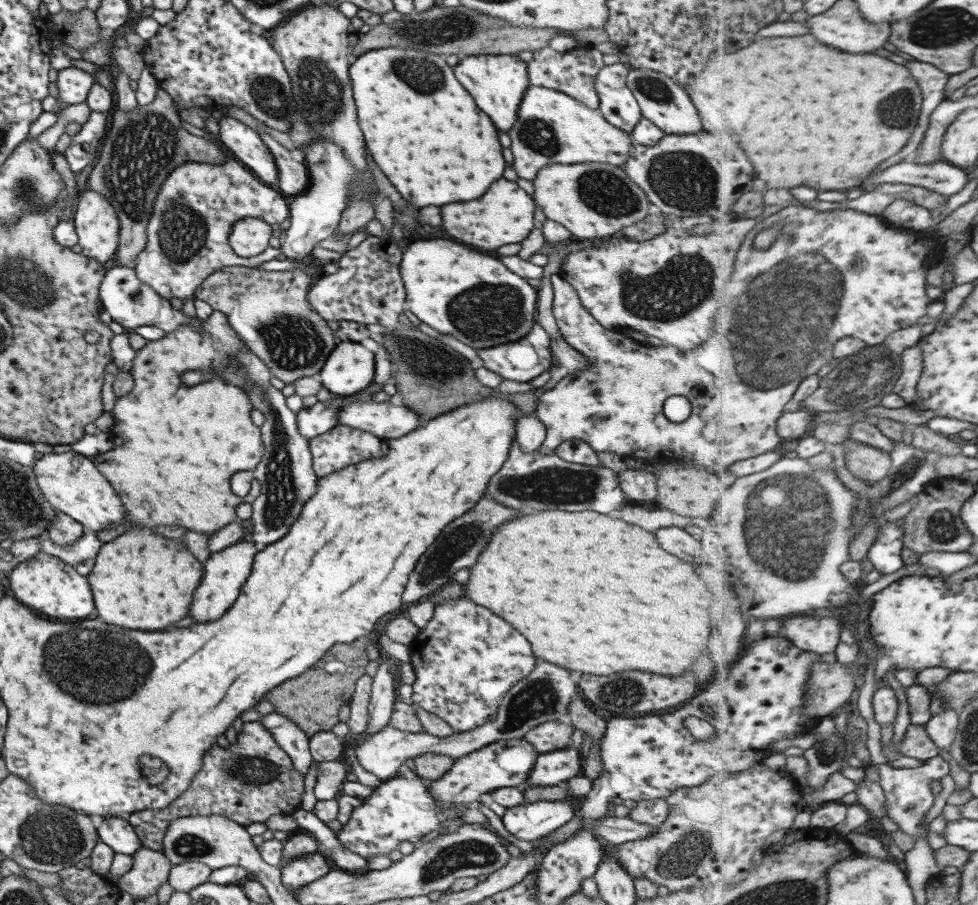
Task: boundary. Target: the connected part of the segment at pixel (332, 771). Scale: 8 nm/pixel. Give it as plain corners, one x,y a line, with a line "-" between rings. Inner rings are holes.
336,760
320,763
314,791
317,800
337,799
341,794
341,786
346,779
346,773
349,771
346,764

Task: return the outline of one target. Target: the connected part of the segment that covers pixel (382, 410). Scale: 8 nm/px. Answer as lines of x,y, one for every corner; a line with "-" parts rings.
399,401
347,402
339,408
339,424
372,433
380,439
395,439
421,426
418,414

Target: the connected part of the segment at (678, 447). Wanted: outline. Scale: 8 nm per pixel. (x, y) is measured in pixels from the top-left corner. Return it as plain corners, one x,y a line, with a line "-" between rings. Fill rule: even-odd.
791,205
791,206
786,206
786,207
785,207
785,208
783,208
783,209
782,209
782,210
781,210
781,211
780,211
780,212
778,212
778,213
775,213
775,214
773,214
773,215
772,215
772,216
770,216
770,217
768,217
768,218
767,218
767,219
765,219
765,220
763,220
763,221
761,221
761,222
760,222
760,223
759,223
759,225
758,225
758,226
757,226
757,228
755,228
755,229
754,229
754,230
753,230
753,231
752,231
752,232
750,232
750,233
749,233
749,234
748,234
748,235
746,235
746,239
745,239
745,241
744,241
744,242
743,242
743,245
742,245
742,246
741,246
741,249
740,249
740,250
739,250
739,253
738,253
738,254
737,254
737,260
736,260
736,261
737,261
737,265
736,265
736,273
735,273
735,275
734,275
734,276
733,276
733,280
732,280
732,282
729,282
729,283
728,283
728,285
727,285
727,287
726,287
726,288
725,288
725,289
723,289
723,290
722,290
722,292
724,292
724,298
726,298
726,296
728,296
728,298
730,298
730,300
722,300
722,302
724,302
724,304
732,304
732,308
734,308
734,312
730,312
730,332
728,332
728,334
730,334
730,336
726,336
726,312
718,312
718,310
720,310
720,308
722,308
722,306
720,306
720,307
719,307
719,308
718,308
718,309
717,309
717,311
716,311
716,314
718,314
718,316
716,316
716,318
718,318
718,324
715,324
715,328
718,328
718,332
716,332
716,331
715,331
715,333
714,333
714,334
712,334
712,335
710,335
710,336
709,336
709,337
708,337
708,338
707,338
707,339
706,339
706,340
705,340
705,341
703,341
703,342
702,342
702,343
700,343
700,344
697,344
697,345
693,345
693,346
692,346
692,348
691,348
691,349
690,349
690,350
688,350
688,351
686,351
686,350
680,350
680,349
679,349
679,348
676,348
676,347
675,347
675,346
672,346
672,345
668,345
668,344
663,344
663,345
662,345
662,347
654,347
654,346
651,346
651,345
650,345
650,344
642,344
642,343
636,343
636,342
635,342
635,341
633,341
633,340
632,340
632,339
630,339
630,338
628,338
628,337
626,337
626,335
625,335
625,331
621,331
621,330
619,330
619,329
617,329
617,330
608,330
608,329
607,329
607,328
604,328
604,327
603,327
603,326
602,326
602,325
601,325
601,324
600,324
600,323
599,323
599,322
598,322
598,321
597,321
597,320
596,320
596,319
595,319
595,318
594,318
594,317
593,317
593,316
592,316
592,315
591,315
591,314
590,314
590,313
589,313
589,312
588,312
588,311
587,311
587,310
586,310
586,309
585,309
585,308
584,308
584,307
583,307
583,306
582,306
582,303
581,303
581,300
580,300
580,299
579,299
579,296
578,296
578,295
577,295
577,292
576,292
576,289
575,289
575,288
574,288
574,287
573,287
573,286
572,286
572,285
571,285
571,284
568,284
568,283
567,283
567,282
566,282
566,281
565,281
565,280
562,280
562,277
561,277
561,276
560,276
560,275
558,275
558,274
553,274
553,275
552,275
552,276
551,276
551,282
552,282
552,288
553,288
553,291
554,291
554,299
553,299
553,307
552,307
552,310
553,310
553,314
554,314
554,316
555,316
555,319
556,319
556,322
557,322
557,325
558,325
558,328
559,328
559,331
560,331
560,332
561,332
561,335
562,335
562,336
563,336
563,337
564,337
564,340
566,340
566,342
568,342
568,344
570,344
570,346
573,346
573,347
574,347
574,348
576,348
576,350
579,350
579,351
580,351
580,352
581,352
581,353
582,353
582,354
583,354
583,355
584,355
584,356
587,356
587,357
588,357
588,358
589,358
589,361
590,361
590,362
591,362
591,366
589,366
589,368
585,368
585,370
577,370
577,372
576,372
576,373
575,373
575,374
569,374
569,375
568,375
568,376
565,376
565,377
564,377
564,378
563,378
563,379
562,379
562,380
560,380
560,382
559,382
559,383
558,383
558,384
556,384
556,386
554,386
554,388
551,388
551,389
550,389
550,390
547,390
547,391
545,391
545,392
544,392
544,393
542,393
542,395
541,395
541,396
540,396
540,397
539,397
539,400
538,400
538,403
537,403
537,408
536,408
536,413
534,413
534,414
535,414
535,415
536,415
536,416
537,416
537,417
538,417
538,418
539,418
539,419
540,419
540,420
541,420
541,421
542,421
542,422
543,422
543,425
544,425
544,426
545,426
545,427
546,427
546,430
545,430
545,433
546,433
546,438
545,438
545,439
544,439
544,442
543,442
543,443
542,443
542,446
541,446
541,448
540,448
540,450
541,450
541,453
544,453
544,454
548,454
548,453
554,453
554,451
555,451
555,450
556,450
556,447
557,447
557,446
560,446
560,443
563,443
563,442
566,442
566,441
567,441
567,440
572,440
572,439
580,439
580,440
583,440
583,441
584,441
584,442
587,442
587,443
588,443
588,444
590,444
590,445
591,445
591,447
592,447
592,450
595,450
595,451
596,451
596,452
614,452
614,454
621,454
621,455
632,455
632,456
633,456
633,455
636,455
636,456
637,456
637,458
638,458
638,459
646,459
646,460
648,460
648,459
650,459
650,458
651,458
651,459
652,459
652,458
658,458
658,456
660,456
660,454
664,454
664,456
674,456
674,457
680,457
680,456
684,456
684,458
686,458
686,461
687,461
687,462
689,462
689,463
690,463
690,465
693,465
693,466
694,466
694,467
696,467
696,468
698,468
698,469
699,469
699,470
705,470
705,471
708,471
708,472
709,472
709,473
712,473
712,472
714,472
714,474
717,474
717,475
723,475
723,476
726,476
726,474
728,474
728,472
730,472
730,471
731,471
731,468
730,468
730,466
733,466
733,465
734,465
734,464
736,464
736,462
740,462
740,461
742,461
742,460
748,460
748,458
756,458
756,456
760,456
760,455
761,455
761,454
766,454
766,453
767,453
767,452
772,452
772,451
774,451
774,450
776,450
776,448
778,448
778,446
780,446
780,444
783,444
783,442
784,442
784,439
783,439
783,438
782,438
782,435
781,435
781,434
780,434
780,432
779,432
779,418
780,418
780,417
781,417
781,416
782,416
782,415
783,415
783,414
784,414
784,413
785,413
785,412
786,412
786,410
785,410
785,408
786,408
786,406
788,406
788,404
790,404
790,403
791,403
791,402
792,402
792,400
793,400
793,398
794,398
794,396
795,396
795,395
797,395
797,394
798,394
798,389
799,389
799,388
800,388
800,387
801,387
801,386
802,386
802,383
803,383
803,382
804,382
804,381
805,381
805,380
806,380
806,378
808,378
808,377
809,377
809,376
810,376
810,375
816,375
816,374
818,374
818,372
822,372
822,368
826,368
826,364
830,364
830,361
834,361
834,360
836,360
836,358
835,358
835,346
836,346
836,343
837,343
837,342
838,342
838,341
839,341
839,340
842,340
842,339
845,339
845,338
846,338
846,337
850,337
850,336
852,336
852,337
858,337
858,338
861,338
861,339
862,339
862,340
865,340
865,341
866,341
866,342
867,342
867,343
868,343
868,344
869,344
869,345
882,345
882,344
883,344
883,343
884,343
884,342
885,342
885,340
886,340
886,338
888,338
888,336
890,336
890,335
892,335
892,334
893,334
893,332
898,332
898,331
901,331
901,330
902,330
902,329
903,329
903,328
908,328
908,327
911,327
911,326
914,326
914,325
918,325
918,322
920,322
920,318
924,318
924,316
926,316
926,314
928,314
928,306
930,306
930,305
931,305
931,304
930,304
930,302
932,302
932,298
930,298
930,296
928,296
928,272
930,272
930,270
931,270
931,269
930,269
930,266
928,266
928,254
930,254
930,252
924,252
924,250
916,250
916,242
918,242
918,240
926,240
926,239
927,239
927,237
928,237
928,232
922,232
922,231
912,231
912,230
908,230
908,229
904,229
904,228
899,228
899,227
896,227
896,226
893,226
893,225
892,225
892,224
889,224
889,222
888,222
888,221
886,221
886,220
885,220
885,218
884,218
884,217
883,217
883,216
880,216
880,215
872,215
872,214
870,214
870,213
866,213
866,212
860,212
860,211
859,211
859,210
852,210
852,209
845,209
845,210
844,210
844,209
836,209
836,210
829,210
829,211
818,211
818,210
816,210
816,209
814,209
814,208
809,208
809,207
803,207
803,206
802,206
802,205
799,205
799,206
796,206
796,205
-
779,222
781,222
781,223
783,223
783,229
782,229
782,230
781,230
781,232
780,232
780,234
779,234
779,235
778,235
778,238
777,238
777,240
776,240
776,242
775,242
775,243
774,243
774,244
773,244
773,245
772,245
772,246
771,246
771,247
770,247
770,248
769,248
769,249
766,249
766,250
762,250
762,249
757,249
757,248
756,248
756,246
754,246
754,240
756,240
756,234
757,234
757,233
758,233
758,232
762,232
762,230
766,230
766,228
772,228
772,226
774,226
774,224
775,224
775,223
776,223
776,224
778,224
778,223
779,223
-
672,395
674,395
674,396
685,396
685,397
686,397
686,398
687,398
687,399
689,399
689,401
690,401
690,406
691,406
691,413
690,413
690,416
689,416
689,417
688,417
688,418
686,418
686,420
683,420
683,421
682,421
682,422
677,422
677,423
675,423
675,422
672,422
672,421
671,421
671,420
670,420
670,419
667,419
667,418
666,418
666,417
665,417
665,414
664,414
664,411
663,411
663,406
664,406
664,401
665,401
665,400
666,400
666,398
670,398
670,396
672,396

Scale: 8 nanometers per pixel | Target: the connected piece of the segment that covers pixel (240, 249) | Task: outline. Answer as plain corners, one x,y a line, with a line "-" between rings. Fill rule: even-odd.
248,217
232,225
229,243
240,258
252,258
266,250
270,238
272,238
270,223

